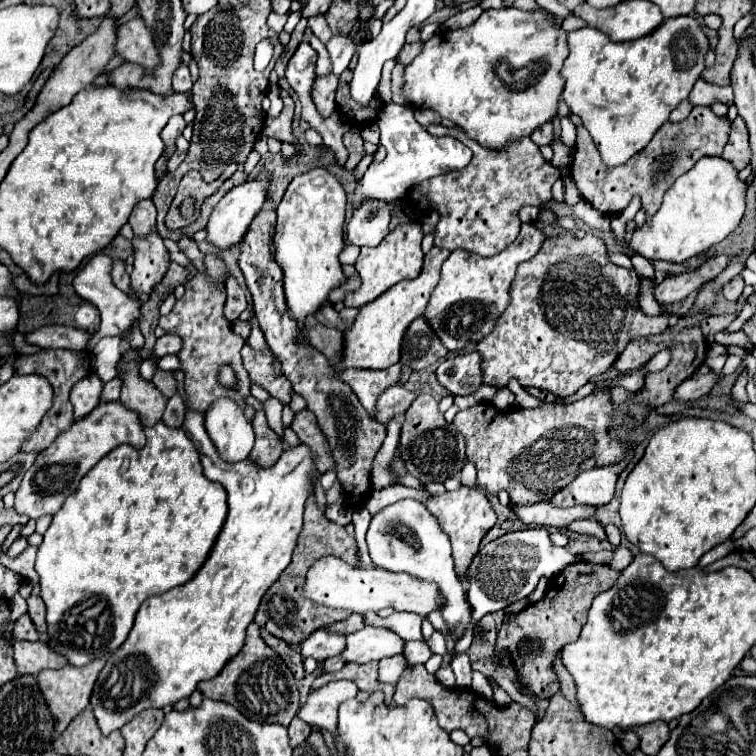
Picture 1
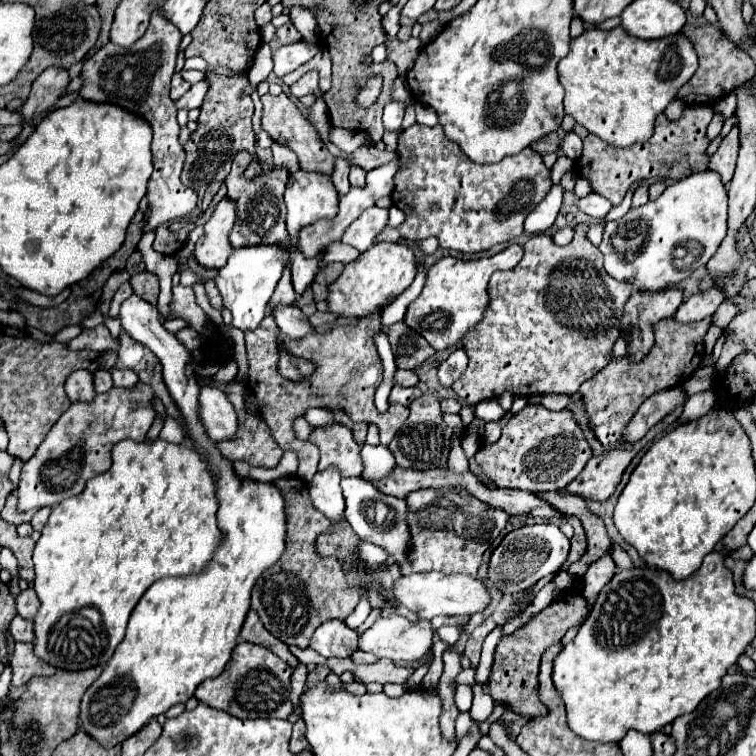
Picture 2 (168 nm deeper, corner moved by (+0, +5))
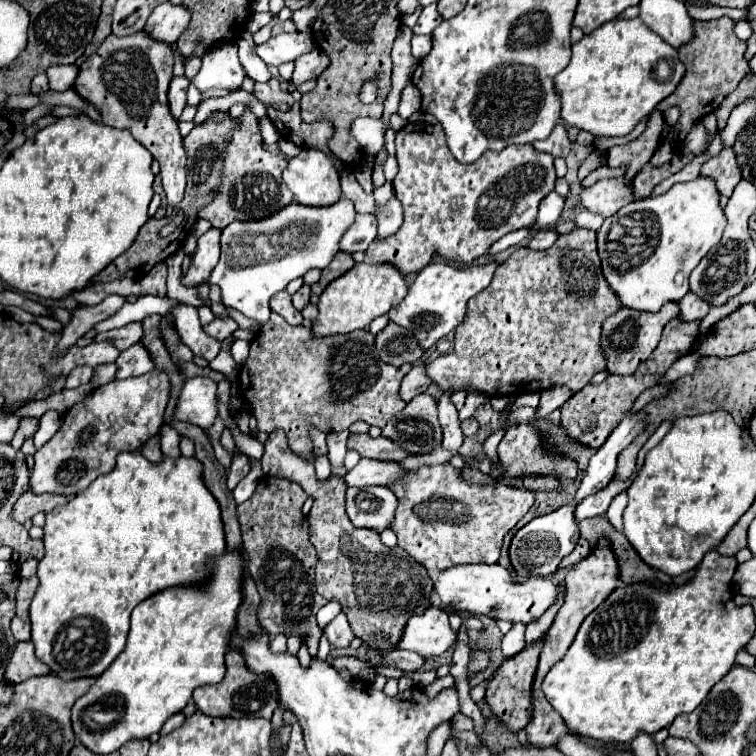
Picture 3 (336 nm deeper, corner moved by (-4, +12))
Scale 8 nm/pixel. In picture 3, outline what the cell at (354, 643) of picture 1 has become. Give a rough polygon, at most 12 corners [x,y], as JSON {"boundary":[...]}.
{"boundary":[[447,612],[413,616],[399,648],[441,656],[457,640]]}

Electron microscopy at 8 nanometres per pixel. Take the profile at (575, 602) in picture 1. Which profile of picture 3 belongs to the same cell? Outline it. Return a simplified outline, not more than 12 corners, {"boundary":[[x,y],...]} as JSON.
{"boundary":[[541,640],[505,660],[485,700],[513,734],[533,716]]}

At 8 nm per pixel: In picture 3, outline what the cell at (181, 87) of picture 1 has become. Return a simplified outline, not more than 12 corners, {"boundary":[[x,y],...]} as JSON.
{"boundary":[[185,76],[171,80],[169,112],[179,120],[187,106],[187,86]]}

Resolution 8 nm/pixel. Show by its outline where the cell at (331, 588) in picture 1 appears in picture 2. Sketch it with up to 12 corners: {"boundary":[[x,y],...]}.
{"boundary":[[405,573],[393,599],[421,619],[473,615],[489,603],[477,577]]}

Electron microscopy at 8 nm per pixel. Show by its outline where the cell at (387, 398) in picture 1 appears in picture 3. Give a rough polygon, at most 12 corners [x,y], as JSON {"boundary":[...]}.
{"boundary":[[423,364],[403,378],[399,396],[409,402],[425,392],[431,378]]}

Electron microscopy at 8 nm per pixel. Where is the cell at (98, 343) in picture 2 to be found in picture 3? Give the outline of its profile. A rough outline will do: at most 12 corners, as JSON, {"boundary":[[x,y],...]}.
{"boundary":[[141,322],[99,332],[95,342],[111,342],[121,352],[143,338]]}

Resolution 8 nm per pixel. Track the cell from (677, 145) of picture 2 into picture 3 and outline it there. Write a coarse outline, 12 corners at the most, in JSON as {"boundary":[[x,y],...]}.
{"boundary":[[653,112],[645,132],[607,152],[607,166],[627,166],[633,178],[653,156],[663,114]]}

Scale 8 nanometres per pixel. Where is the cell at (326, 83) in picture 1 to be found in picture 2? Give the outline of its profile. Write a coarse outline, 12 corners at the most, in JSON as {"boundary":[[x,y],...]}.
{"boundary":[[315,71],[303,75],[291,85],[297,99],[309,93],[323,97],[319,89],[319,75]]}

